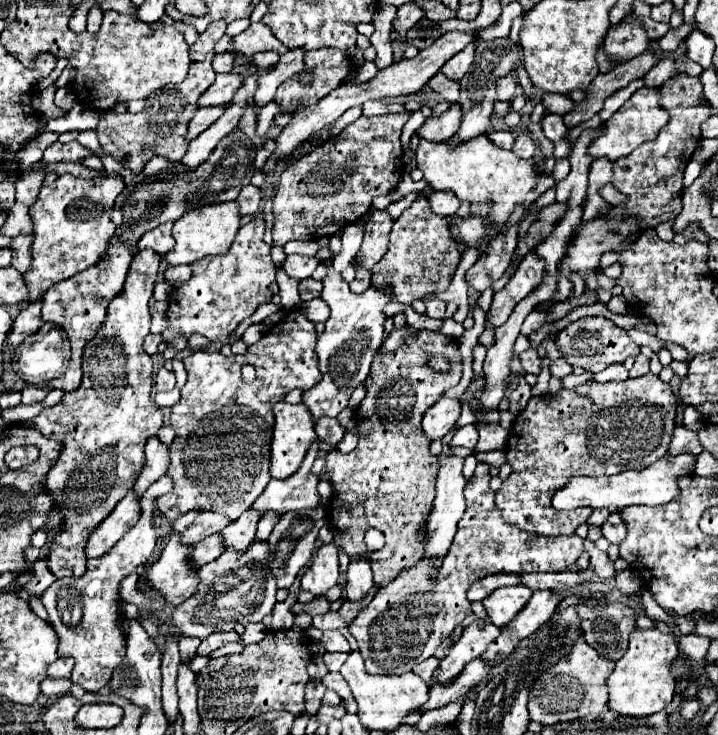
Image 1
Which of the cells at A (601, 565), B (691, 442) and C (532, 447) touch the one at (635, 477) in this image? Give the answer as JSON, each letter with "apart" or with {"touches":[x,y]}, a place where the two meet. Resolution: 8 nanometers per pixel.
{"A":"apart","B":{"touches":[683,452]},"C":{"touches":[595,476]}}

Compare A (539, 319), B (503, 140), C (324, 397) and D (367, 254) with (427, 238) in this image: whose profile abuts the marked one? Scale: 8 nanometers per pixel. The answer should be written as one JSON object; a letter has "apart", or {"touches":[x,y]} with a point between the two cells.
{"A":"apart","B":"apart","C":{"touches":[384,286]},"D":{"touches":[387,245]}}

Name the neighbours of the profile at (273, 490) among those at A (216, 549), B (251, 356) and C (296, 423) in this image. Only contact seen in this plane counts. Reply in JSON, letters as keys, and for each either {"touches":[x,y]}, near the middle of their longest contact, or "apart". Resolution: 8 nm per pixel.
{"A":"apart","B":{"touches":[261,492]},"C":{"touches":[298,467]}}

